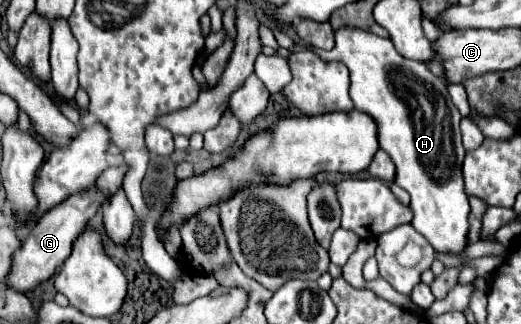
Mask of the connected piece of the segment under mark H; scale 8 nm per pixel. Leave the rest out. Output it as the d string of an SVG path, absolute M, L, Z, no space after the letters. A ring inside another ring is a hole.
M336 29L336 47L332 51L320 51L314 49L322 59L326 61L340 61L350 69L350 97L354 101L354 107L362 113L368 113L374 117L378 125L378 141L380 149L384 149L390 159L396 165L396 183L410 193L410 207L414 213L412 227L422 233L428 243L434 247L436 253L448 253L458 255L468 245L468 195L464 193L464 181L462 181L462 161L464 161L464 147L462 147L462 135L460 135L460 113L456 105L452 103L448 89L438 77L432 77L428 67L420 61L412 61L402 57L394 45L392 39L378 37L364 29Z

